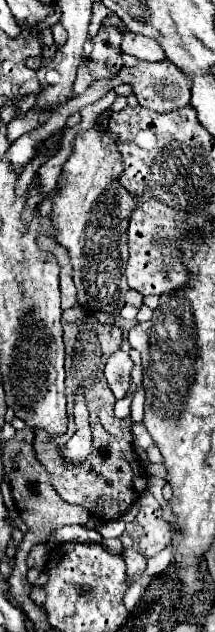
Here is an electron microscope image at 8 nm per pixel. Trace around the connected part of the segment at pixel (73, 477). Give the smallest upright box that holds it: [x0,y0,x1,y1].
[34,305,147,521]

